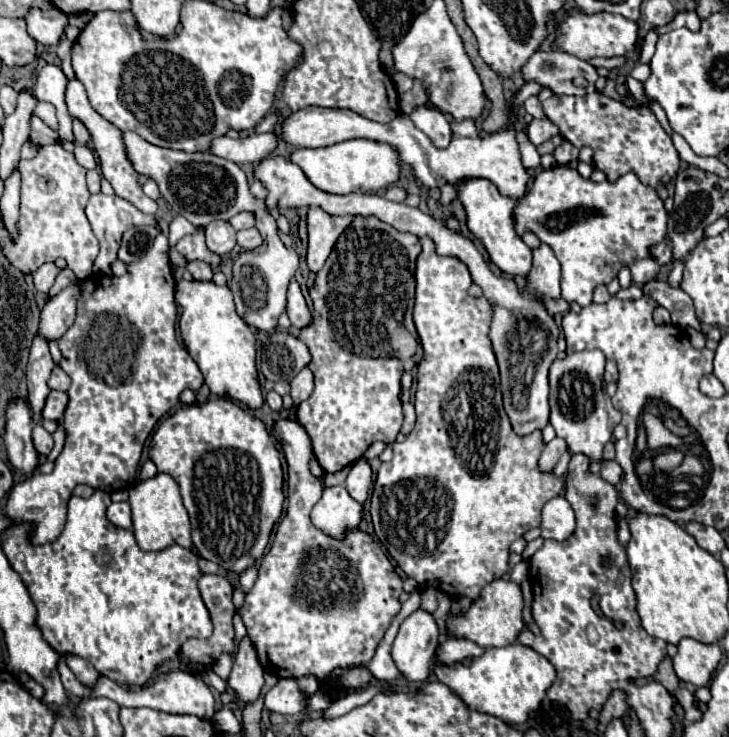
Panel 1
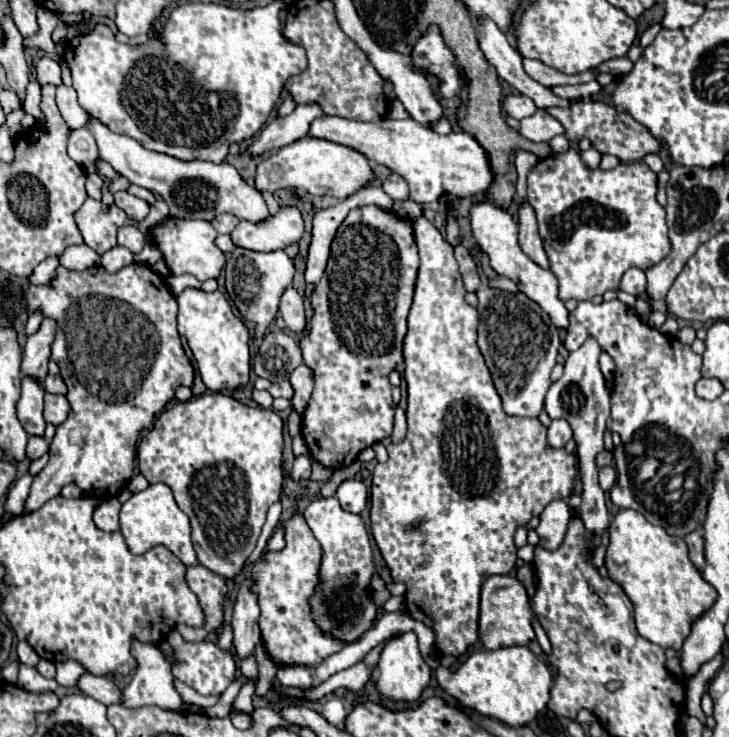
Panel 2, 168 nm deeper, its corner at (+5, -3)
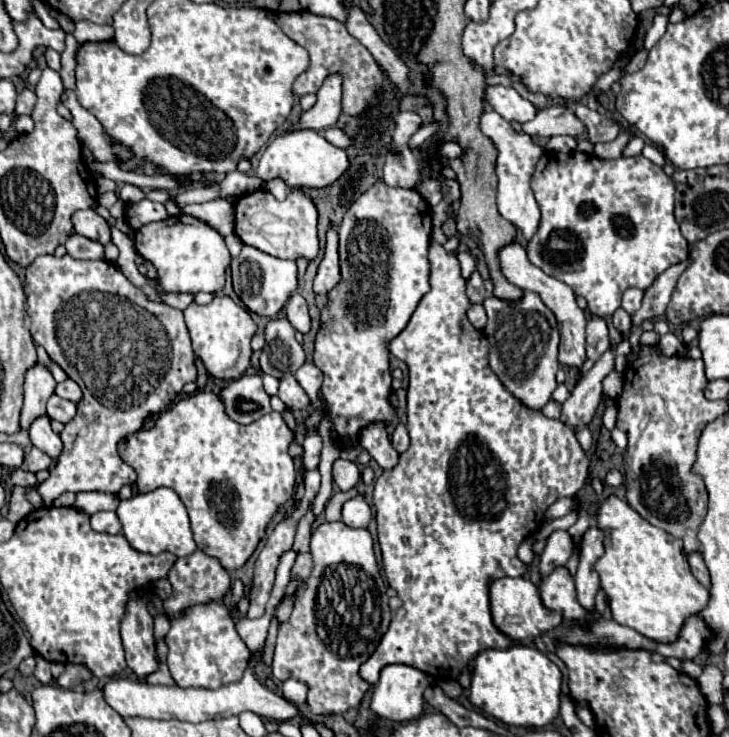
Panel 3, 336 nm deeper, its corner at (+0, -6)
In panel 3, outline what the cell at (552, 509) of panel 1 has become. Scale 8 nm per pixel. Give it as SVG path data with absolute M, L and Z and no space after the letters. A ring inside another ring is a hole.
M553 531L541 553L541 563L539 563L541 577L547 577L557 567L563 567L571 555L573 555L573 543L567 531Z

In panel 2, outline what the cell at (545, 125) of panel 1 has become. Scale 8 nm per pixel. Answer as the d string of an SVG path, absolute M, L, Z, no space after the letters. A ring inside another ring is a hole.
M538 110L534 116L520 120L520 134L532 142L550 142L554 136L564 134L564 128L546 110Z

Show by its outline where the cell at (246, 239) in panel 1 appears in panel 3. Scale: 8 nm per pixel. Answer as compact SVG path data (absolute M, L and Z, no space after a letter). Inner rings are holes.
M257 189L243 195L235 203L235 233L245 245L279 259L305 257L313 261L319 253L317 237L317 207L303 189L293 189L283 201L277 201L267 189Z

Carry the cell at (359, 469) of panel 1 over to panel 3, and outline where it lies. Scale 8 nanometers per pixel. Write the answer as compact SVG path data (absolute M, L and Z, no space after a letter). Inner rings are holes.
M363 495L347 501L343 505L343 523L351 529L367 529L371 521L371 509L369 505L365 503Z

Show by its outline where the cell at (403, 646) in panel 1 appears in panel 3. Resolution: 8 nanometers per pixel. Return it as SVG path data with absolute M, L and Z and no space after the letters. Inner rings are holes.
M387 665L373 687L371 711L387 721L413 721L423 711L423 691L431 679L407 665Z

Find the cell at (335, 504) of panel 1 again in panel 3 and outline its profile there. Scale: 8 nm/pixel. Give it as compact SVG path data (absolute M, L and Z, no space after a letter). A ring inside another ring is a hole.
M343 521L337 523L321 523L313 529L311 535L311 557L313 569L303 587L297 589L293 601L293 613L289 621L279 625L275 657L271 663L273 677L277 681L297 679L307 685L307 705L313 715L343 715L345 711L357 707L363 695L371 689L367 681L361 679L359 667L373 655L381 637L385 635L391 609L387 605L387 589L381 579L375 553L373 539L367 529L351 529Z

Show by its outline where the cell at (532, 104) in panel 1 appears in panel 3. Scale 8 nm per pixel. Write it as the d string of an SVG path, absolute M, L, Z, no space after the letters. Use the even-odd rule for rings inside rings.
M487 85L485 87L485 101L507 121L531 121L537 115L537 109L523 99L513 87L503 85Z

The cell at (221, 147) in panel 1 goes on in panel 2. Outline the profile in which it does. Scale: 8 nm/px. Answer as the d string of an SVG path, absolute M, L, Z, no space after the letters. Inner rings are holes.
M318 104L296 106L296 110L290 116L276 118L270 124L266 124L260 130L260 134L252 140L252 144L246 148L246 154L250 158L256 158L256 156L262 156L264 152L278 150L286 144L292 144L294 140L304 138L308 134L310 122L320 114L322 110L318 108Z

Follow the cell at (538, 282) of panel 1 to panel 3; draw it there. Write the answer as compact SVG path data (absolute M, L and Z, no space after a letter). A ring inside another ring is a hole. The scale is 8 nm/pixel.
M485 111L481 115L481 131L483 135L487 135L495 149L497 149L497 161L495 161L495 175L499 179L497 185L497 207L499 213L509 219L515 227L519 227L525 235L525 239L531 239L531 235L535 233L535 227L539 225L539 207L535 203L533 191L529 187L531 175L535 171L535 165L539 161L539 157L543 155L543 147L539 147L537 143L533 143L533 139L525 133L517 133L509 121L505 121L499 113L495 111Z

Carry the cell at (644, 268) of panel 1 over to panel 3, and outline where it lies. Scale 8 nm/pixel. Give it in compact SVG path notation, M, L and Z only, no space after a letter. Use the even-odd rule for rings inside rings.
M627 289L627 291L623 293L623 303L621 303L621 307L623 307L629 315L633 315L633 313L641 307L641 299L643 299L643 291L639 291L639 289Z

